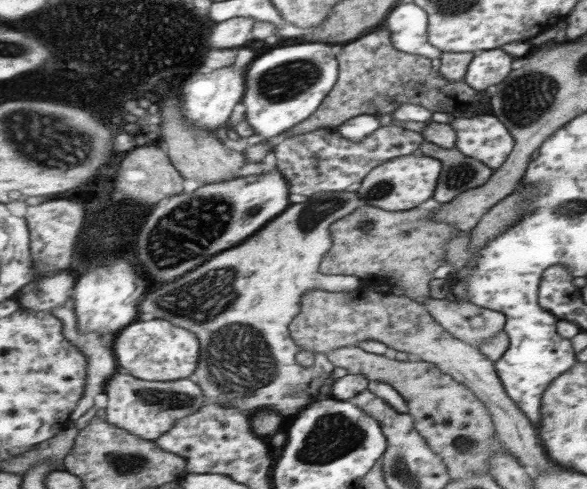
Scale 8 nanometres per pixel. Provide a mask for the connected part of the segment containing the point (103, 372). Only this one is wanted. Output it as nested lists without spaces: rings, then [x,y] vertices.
[[[60,305],[59,308],[54,308],[52,313],[62,320],[66,327],[67,339],[82,351],[89,362],[86,371],[86,392],[83,393],[82,400],[78,402],[78,406],[70,417],[72,423],[93,408],[93,402],[95,402],[93,398],[97,394],[106,392],[108,381],[117,374],[115,372],[117,360],[113,352],[107,348],[107,344],[103,344],[103,338],[99,332],[83,334],[79,330],[79,318],[75,308],[69,309]]]

